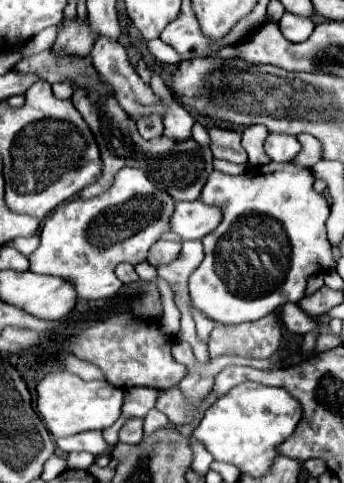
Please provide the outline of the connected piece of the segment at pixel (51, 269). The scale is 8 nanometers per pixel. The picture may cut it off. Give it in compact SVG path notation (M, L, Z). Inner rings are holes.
M121 168L115 174L115 180L111 188L95 198L83 200L83 198L71 198L63 204L59 204L43 222L41 228L41 246L29 256L31 270L35 274L47 274L47 276L59 276L75 286L77 300L99 300L113 296L121 282L115 276L115 268L121 262L139 264L147 260L149 248L159 240L163 232L167 232L167 218L171 216L171 210L175 208L175 202L169 194L163 194L153 182L147 180L147 176L137 168Z

